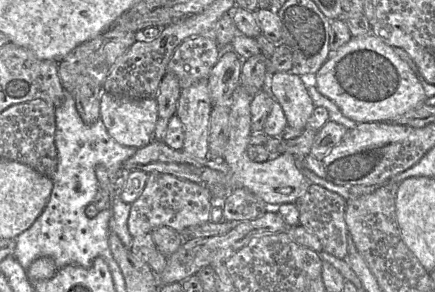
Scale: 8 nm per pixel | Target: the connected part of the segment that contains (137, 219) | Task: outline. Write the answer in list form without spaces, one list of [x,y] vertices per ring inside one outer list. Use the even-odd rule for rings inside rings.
[[[148,173],[147,182],[140,196],[131,204],[128,228],[132,237],[151,233],[154,229],[168,226],[178,232],[210,221],[215,204],[208,187],[201,183],[178,178],[167,173]]]

